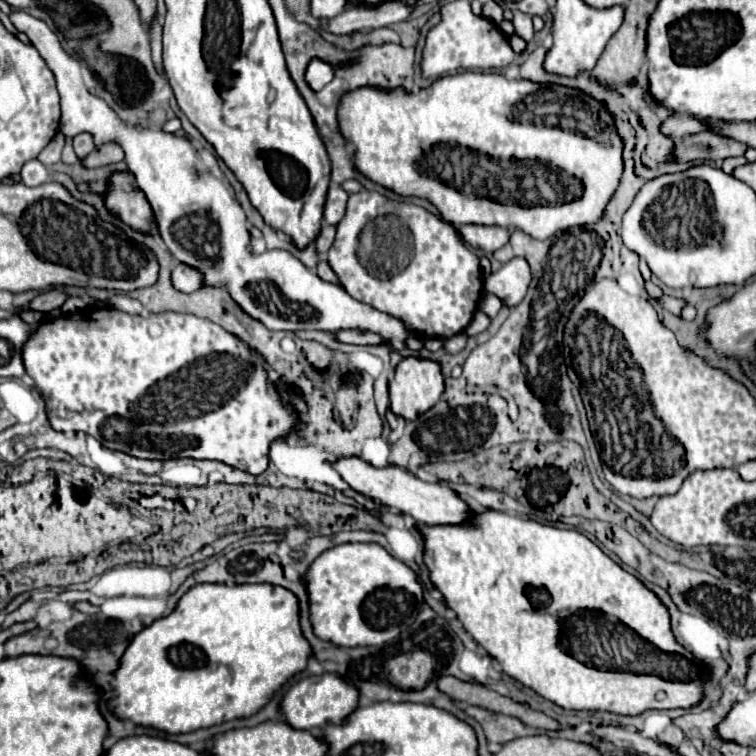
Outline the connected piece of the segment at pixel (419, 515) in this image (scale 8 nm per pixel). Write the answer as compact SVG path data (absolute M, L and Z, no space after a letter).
M341 458L335 462L335 470L359 494L363 494L363 496L367 496L367 498L371 498L377 504L383 504L387 508L395 508L401 514L415 518L419 524L429 524L429 526L463 524L473 514L471 508L449 486L425 482L425 480L409 474L407 470L403 470L399 466L375 468L371 464L361 462L359 458Z

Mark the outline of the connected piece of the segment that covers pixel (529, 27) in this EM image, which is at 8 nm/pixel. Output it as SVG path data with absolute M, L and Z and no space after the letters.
M513 12L513 26L515 26L515 34L521 36L525 42L529 42L535 34L533 30L533 22L531 22L531 16L523 14L523 12Z

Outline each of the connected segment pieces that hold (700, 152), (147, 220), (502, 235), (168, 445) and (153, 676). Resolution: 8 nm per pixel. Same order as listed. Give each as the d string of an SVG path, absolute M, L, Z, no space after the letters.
M699 132L685 136L681 140L675 140L675 150L669 160L677 162L723 162L729 156L743 156L747 150L747 144L721 136L717 132Z
M113 172L107 178L105 208L117 220L127 224L131 230L151 234L155 230L155 218L151 204L147 202L141 188L135 184L133 172Z
M463 224L459 226L463 240L483 252L495 252L509 240L509 230L501 226L481 226L481 224Z
M101 306L83 310L73 316L63 316L55 318L51 322L39 324L27 342L23 344L23 366L25 372L33 378L35 388L41 392L45 400L45 410L51 426L59 432L85 432L97 438L105 448L127 452L129 456L139 456L139 458L151 458L151 460L169 460L169 458L207 458L207 460L221 460L229 466L237 466L241 470L247 470L251 474L261 474L267 464L267 452L269 444L275 438L283 438L287 432L295 430L295 418L293 414L279 402L279 392L275 386L269 384L267 374L263 370L263 360L245 348L245 344L237 338L219 328L219 324L211 324L211 320L203 320L199 316L191 314L179 314L179 312L161 312L161 314L151 314L147 318L143 316L131 316L127 312L115 310L111 306Z
M195 584L193 588L189 588L177 602L175 610L165 616L155 620L151 626L143 628L139 634L135 634L129 642L129 646L125 648L119 668L111 674L111 684L113 684L113 698L107 702L107 708L119 718L119 720L129 720L137 726L153 726L155 730L167 732L167 734L183 734L183 732L193 732L199 728L209 728L213 724L221 724L227 720L235 720L235 718L247 718L253 716L255 712L259 712L267 700L273 696L275 690L279 690L293 674L301 672L309 660L311 648L307 648L307 640L303 640L301 628L299 628L299 604L297 598L281 588L281 586L273 586L273 584L241 584L241 586L225 586L225 584Z

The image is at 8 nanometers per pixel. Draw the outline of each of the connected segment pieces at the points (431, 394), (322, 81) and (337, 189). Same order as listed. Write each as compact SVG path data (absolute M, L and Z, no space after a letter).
M403 358L395 368L395 378L389 384L389 400L391 400L391 412L395 416L401 416L405 420L415 420L423 412L435 406L435 402L441 398L445 390L441 368L437 362L431 360L417 360L417 358Z
M312 59L305 73L305 80L313 91L322 90L334 77L333 67L319 59Z
M331 184L327 190L327 200L323 208L323 220L327 224L337 224L343 218L343 212L347 208L347 192L339 184Z

